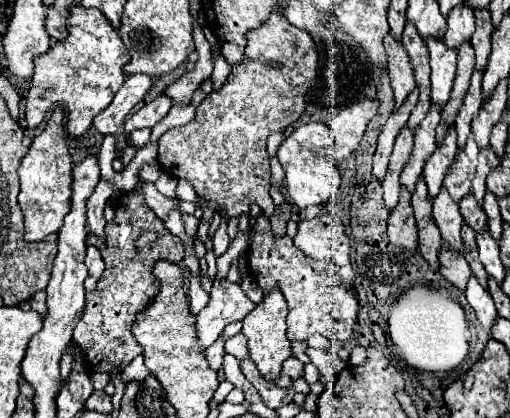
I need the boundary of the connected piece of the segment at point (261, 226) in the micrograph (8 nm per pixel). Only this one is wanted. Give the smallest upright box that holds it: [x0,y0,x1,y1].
[246,217,360,341]

